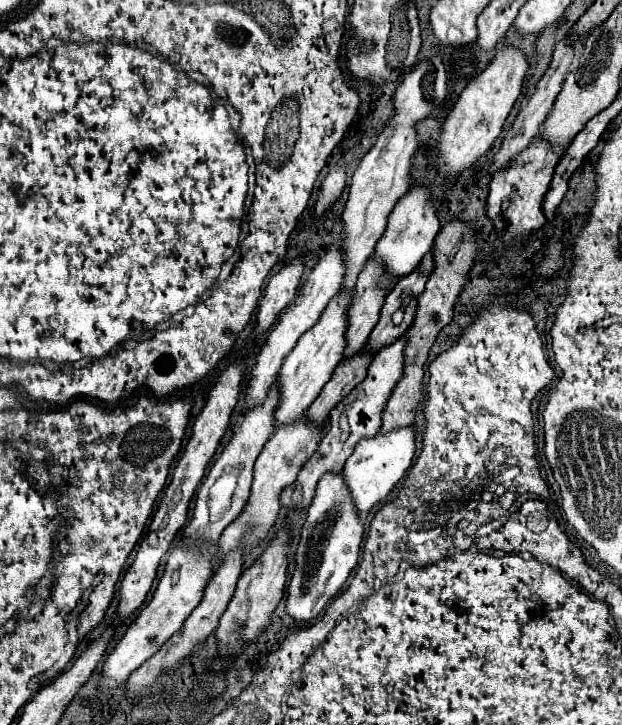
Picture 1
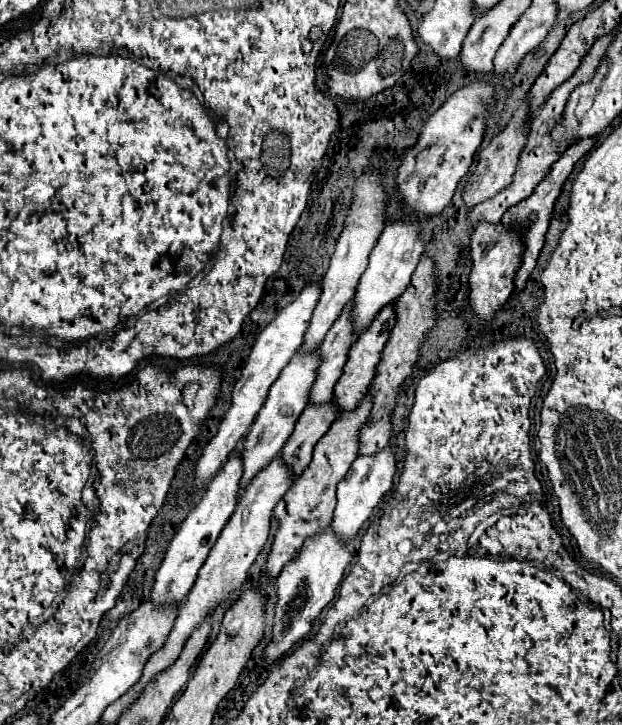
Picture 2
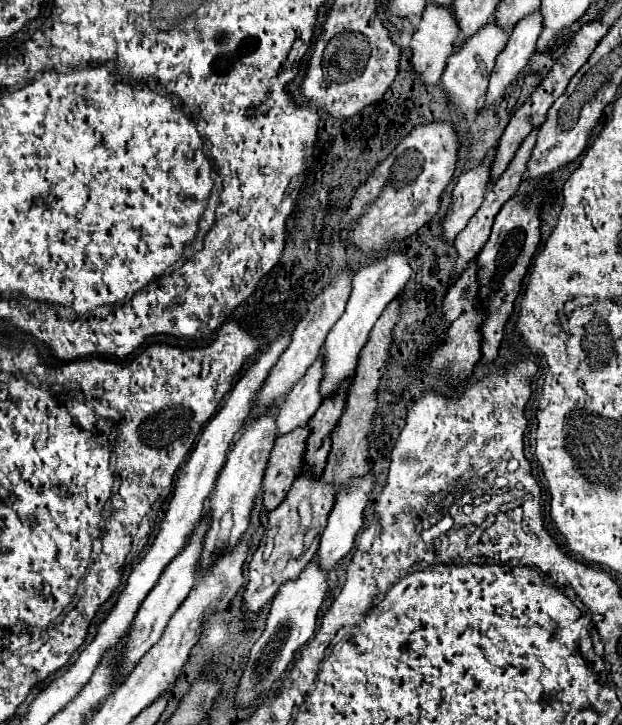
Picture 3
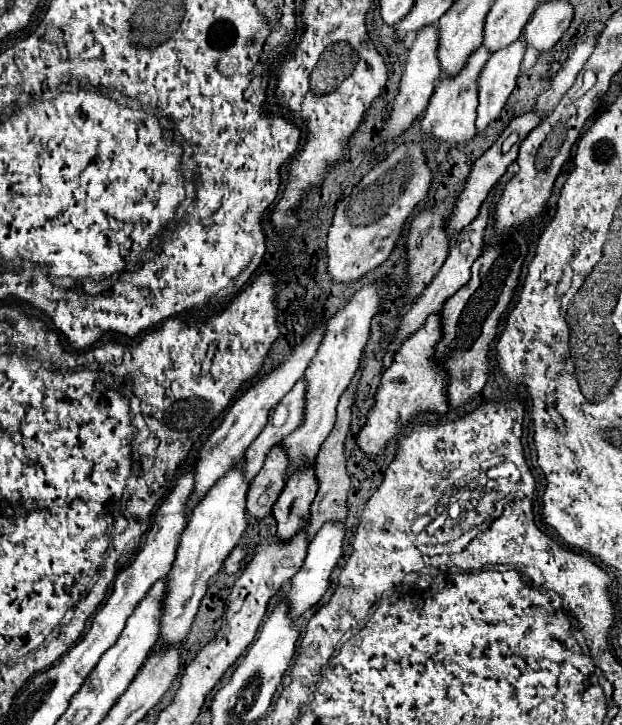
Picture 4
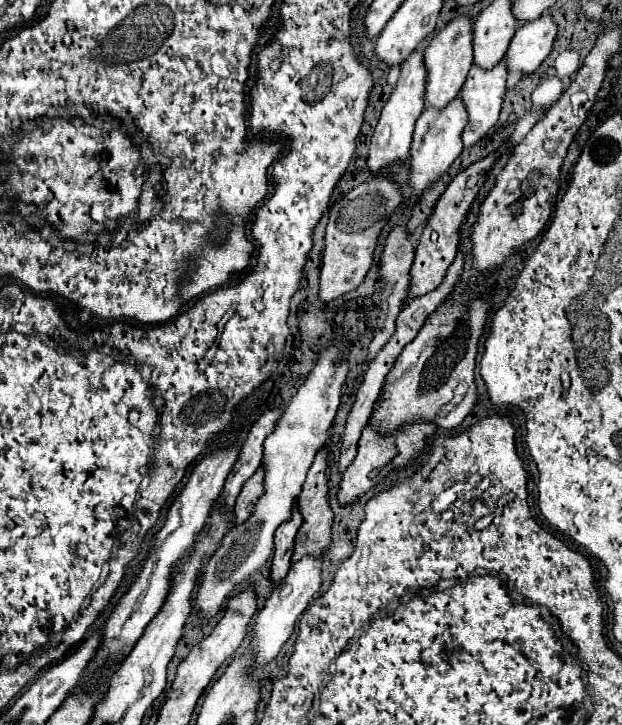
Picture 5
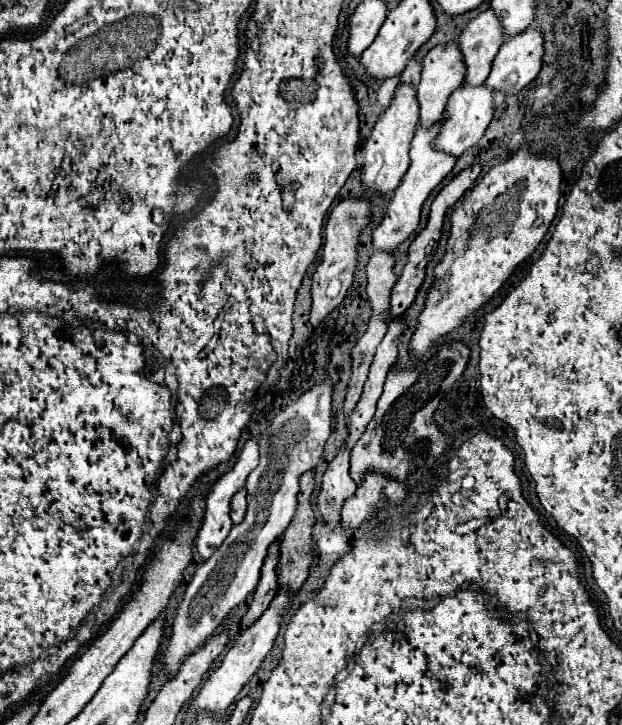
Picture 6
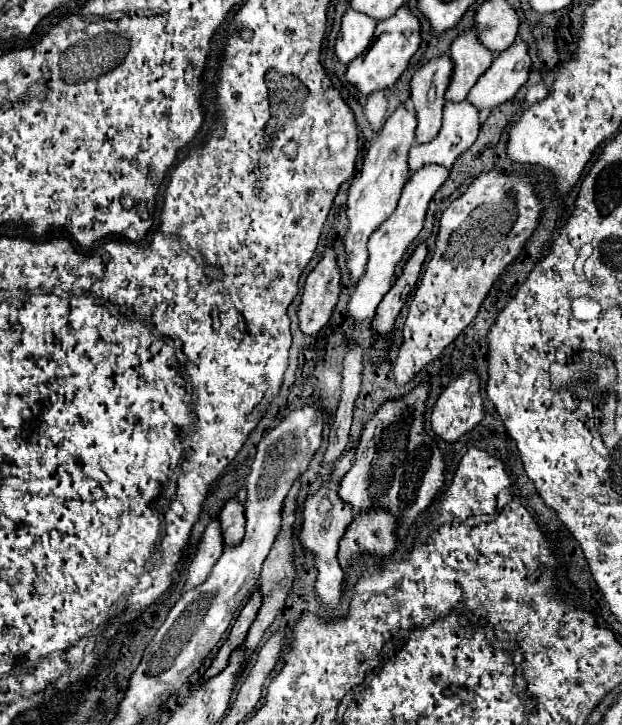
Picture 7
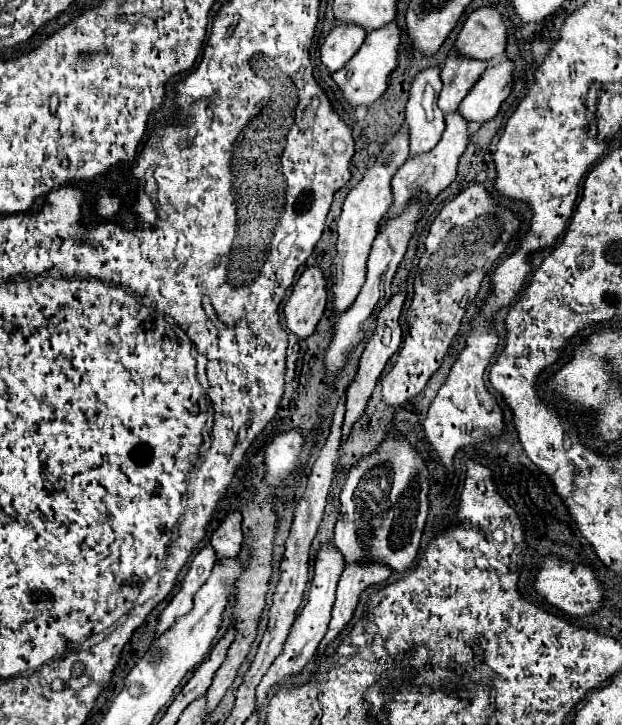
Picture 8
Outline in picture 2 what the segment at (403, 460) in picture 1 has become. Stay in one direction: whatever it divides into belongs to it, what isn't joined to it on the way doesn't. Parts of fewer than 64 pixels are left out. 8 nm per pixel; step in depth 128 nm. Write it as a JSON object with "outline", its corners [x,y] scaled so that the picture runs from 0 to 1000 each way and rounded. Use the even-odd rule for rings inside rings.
{"outline":[[[621,615],[617,621],[595,629],[576,629],[566,637],[566,648],[559,648],[553,662],[543,665],[543,698],[537,703],[537,717],[534,717],[534,728],[550,745],[563,745],[579,731],[579,726],[592,717],[598,703],[630,673],[637,646],[640,646],[640,634],[637,634],[633,615]]]}

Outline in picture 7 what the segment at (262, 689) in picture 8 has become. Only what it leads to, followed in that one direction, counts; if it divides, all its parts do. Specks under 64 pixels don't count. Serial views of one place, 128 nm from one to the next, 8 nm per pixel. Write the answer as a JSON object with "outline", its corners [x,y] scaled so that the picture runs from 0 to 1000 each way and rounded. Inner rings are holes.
{"outline":[[[576,607],[569,610],[566,618],[559,618],[547,634],[537,637],[537,648],[527,654],[527,659],[521,662],[521,670],[514,670],[514,676],[508,676],[508,681],[498,681],[492,687],[492,695],[489,695],[489,726],[486,726],[486,734],[482,734],[482,745],[489,750],[489,756],[502,759],[508,764],[508,781],[511,781],[511,800],[508,800],[508,819],[511,819],[511,828],[518,830],[518,836],[527,841],[527,839],[540,839],[543,836],[543,825],[547,825],[547,806],[550,806],[550,797],[553,797],[553,789],[543,778],[543,748],[556,731],[556,726],[563,723],[566,717],[566,698],[559,698],[559,692],[553,692],[543,681],[543,673],[547,673],[547,665],[553,659],[553,654],[566,646],[566,637],[569,637],[569,621],[576,615]]]}

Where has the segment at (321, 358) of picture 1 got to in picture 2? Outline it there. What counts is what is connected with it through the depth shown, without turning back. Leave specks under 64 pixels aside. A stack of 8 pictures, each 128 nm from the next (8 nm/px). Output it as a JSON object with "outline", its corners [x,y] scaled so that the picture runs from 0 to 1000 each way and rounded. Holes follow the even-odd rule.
{"outline":[[[502,483],[502,488],[476,486],[469,499],[450,513],[447,524],[437,530],[424,560],[418,563],[399,601],[392,604],[392,657],[386,670],[392,673],[457,615],[463,599],[469,599],[469,588],[476,588],[476,577],[482,577],[482,566],[495,560],[495,538],[502,538],[502,527],[508,524],[508,505],[514,502],[514,483]]]}

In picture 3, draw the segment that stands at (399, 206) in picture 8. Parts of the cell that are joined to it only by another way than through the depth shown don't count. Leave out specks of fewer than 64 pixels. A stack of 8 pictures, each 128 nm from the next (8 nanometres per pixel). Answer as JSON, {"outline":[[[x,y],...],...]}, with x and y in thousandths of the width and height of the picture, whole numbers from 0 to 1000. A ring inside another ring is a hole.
{"outline":[[[868,14],[849,19],[849,25],[839,25],[814,61],[814,66],[801,74],[797,91],[788,102],[788,119],[781,132],[781,146],[797,143],[797,138],[807,132],[810,121],[833,105],[833,99],[849,88],[852,77],[862,69],[865,50],[875,39],[875,22]]]}

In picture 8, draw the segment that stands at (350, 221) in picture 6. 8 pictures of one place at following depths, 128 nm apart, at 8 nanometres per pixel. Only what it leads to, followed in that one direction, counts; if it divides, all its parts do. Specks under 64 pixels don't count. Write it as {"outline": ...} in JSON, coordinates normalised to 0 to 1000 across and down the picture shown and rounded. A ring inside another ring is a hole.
{"outline":[[[492,370],[482,386],[473,392],[469,408],[457,422],[463,452],[482,466],[495,466],[498,461],[505,461],[514,439],[521,436],[524,417],[527,400],[518,370]]]}

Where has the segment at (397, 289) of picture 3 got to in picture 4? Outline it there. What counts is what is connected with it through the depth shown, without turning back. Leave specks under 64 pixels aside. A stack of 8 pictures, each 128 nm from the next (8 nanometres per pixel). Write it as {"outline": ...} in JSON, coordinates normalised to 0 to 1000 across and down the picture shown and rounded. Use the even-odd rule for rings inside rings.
{"outline":[[[605,386],[595,392],[585,392],[563,414],[553,425],[547,425],[524,450],[524,461],[521,469],[508,486],[508,491],[502,494],[498,505],[492,508],[492,524],[495,524],[495,543],[492,543],[492,574],[489,574],[489,585],[473,593],[463,604],[457,604],[457,615],[463,618],[463,629],[466,629],[466,651],[489,643],[489,637],[498,637],[508,632],[514,612],[524,607],[524,601],[531,599],[534,588],[537,588],[537,577],[540,577],[540,560],[543,552],[550,546],[550,541],[556,538],[556,532],[563,530],[563,524],[569,521],[576,505],[579,505],[579,491],[582,483],[595,466],[595,444],[601,439],[601,433],[611,428],[611,403],[617,397],[617,386]]]}

